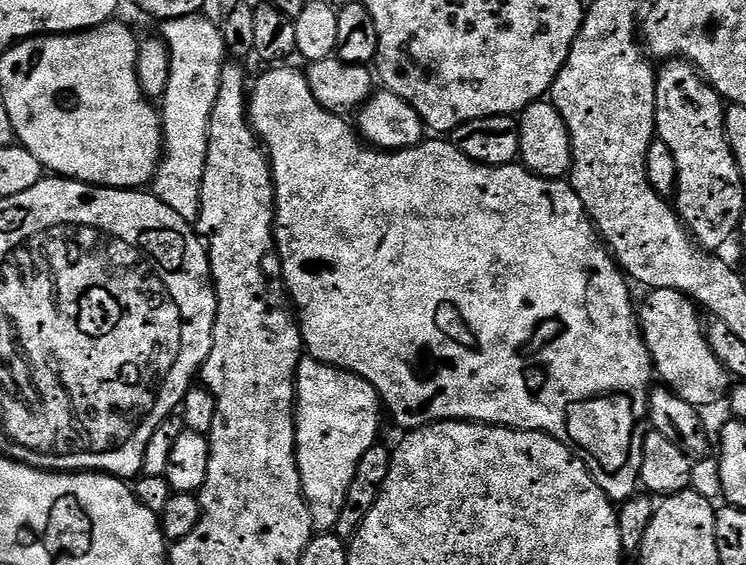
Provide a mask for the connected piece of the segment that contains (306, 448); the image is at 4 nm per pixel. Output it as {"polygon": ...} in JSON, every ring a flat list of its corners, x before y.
{"polygon":[[301,359,296,371,296,465,317,533,328,534,335,529,362,454,377,447,380,412,382,416,380,395,370,382,329,364]]}

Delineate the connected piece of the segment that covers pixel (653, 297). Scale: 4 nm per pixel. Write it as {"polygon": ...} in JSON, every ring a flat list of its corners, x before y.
{"polygon":[[653,288,638,308,640,333,652,355,652,366,672,392,696,408,707,410,711,404,727,397,730,392,728,371,714,358,710,342,704,333,701,313,697,305,678,290]]}

